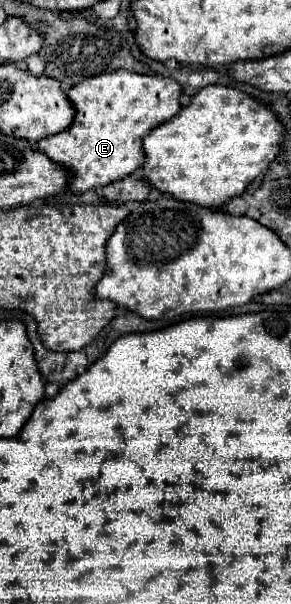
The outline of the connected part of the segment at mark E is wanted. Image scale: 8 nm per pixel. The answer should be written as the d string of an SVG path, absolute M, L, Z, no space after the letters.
M109 71L99 77L91 77L79 85L71 87L65 95L75 109L73 123L65 131L37 141L33 147L39 147L39 151L43 151L45 155L51 155L51 159L55 159L55 163L61 163L61 167L67 167L67 171L71 171L71 175L75 175L75 179L71 179L71 191L69 191L75 195L85 193L89 189L105 187L117 179L133 175L145 159L143 147L141 147L143 137L157 125L175 117L177 111L181 109L181 105L179 105L181 87L171 77L139 75L133 71Z

